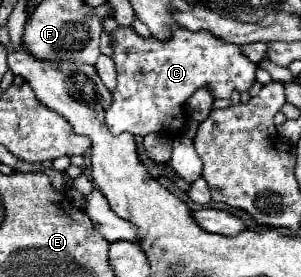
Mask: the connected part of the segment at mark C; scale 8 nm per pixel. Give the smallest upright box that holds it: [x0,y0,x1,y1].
[106,28,256,134]

